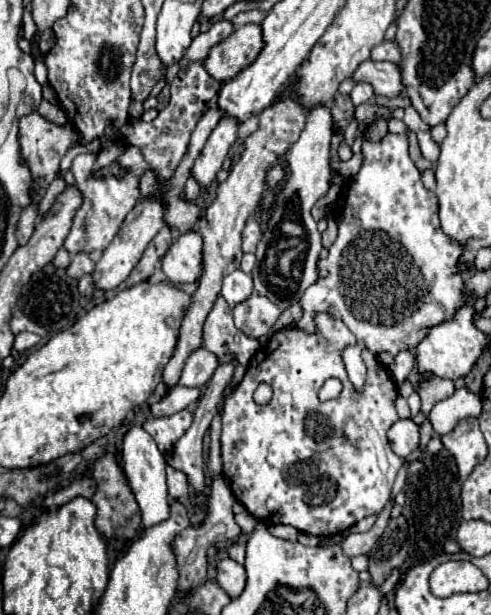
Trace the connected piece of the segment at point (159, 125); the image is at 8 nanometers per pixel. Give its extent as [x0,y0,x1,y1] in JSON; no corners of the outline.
[122,63,220,181]

